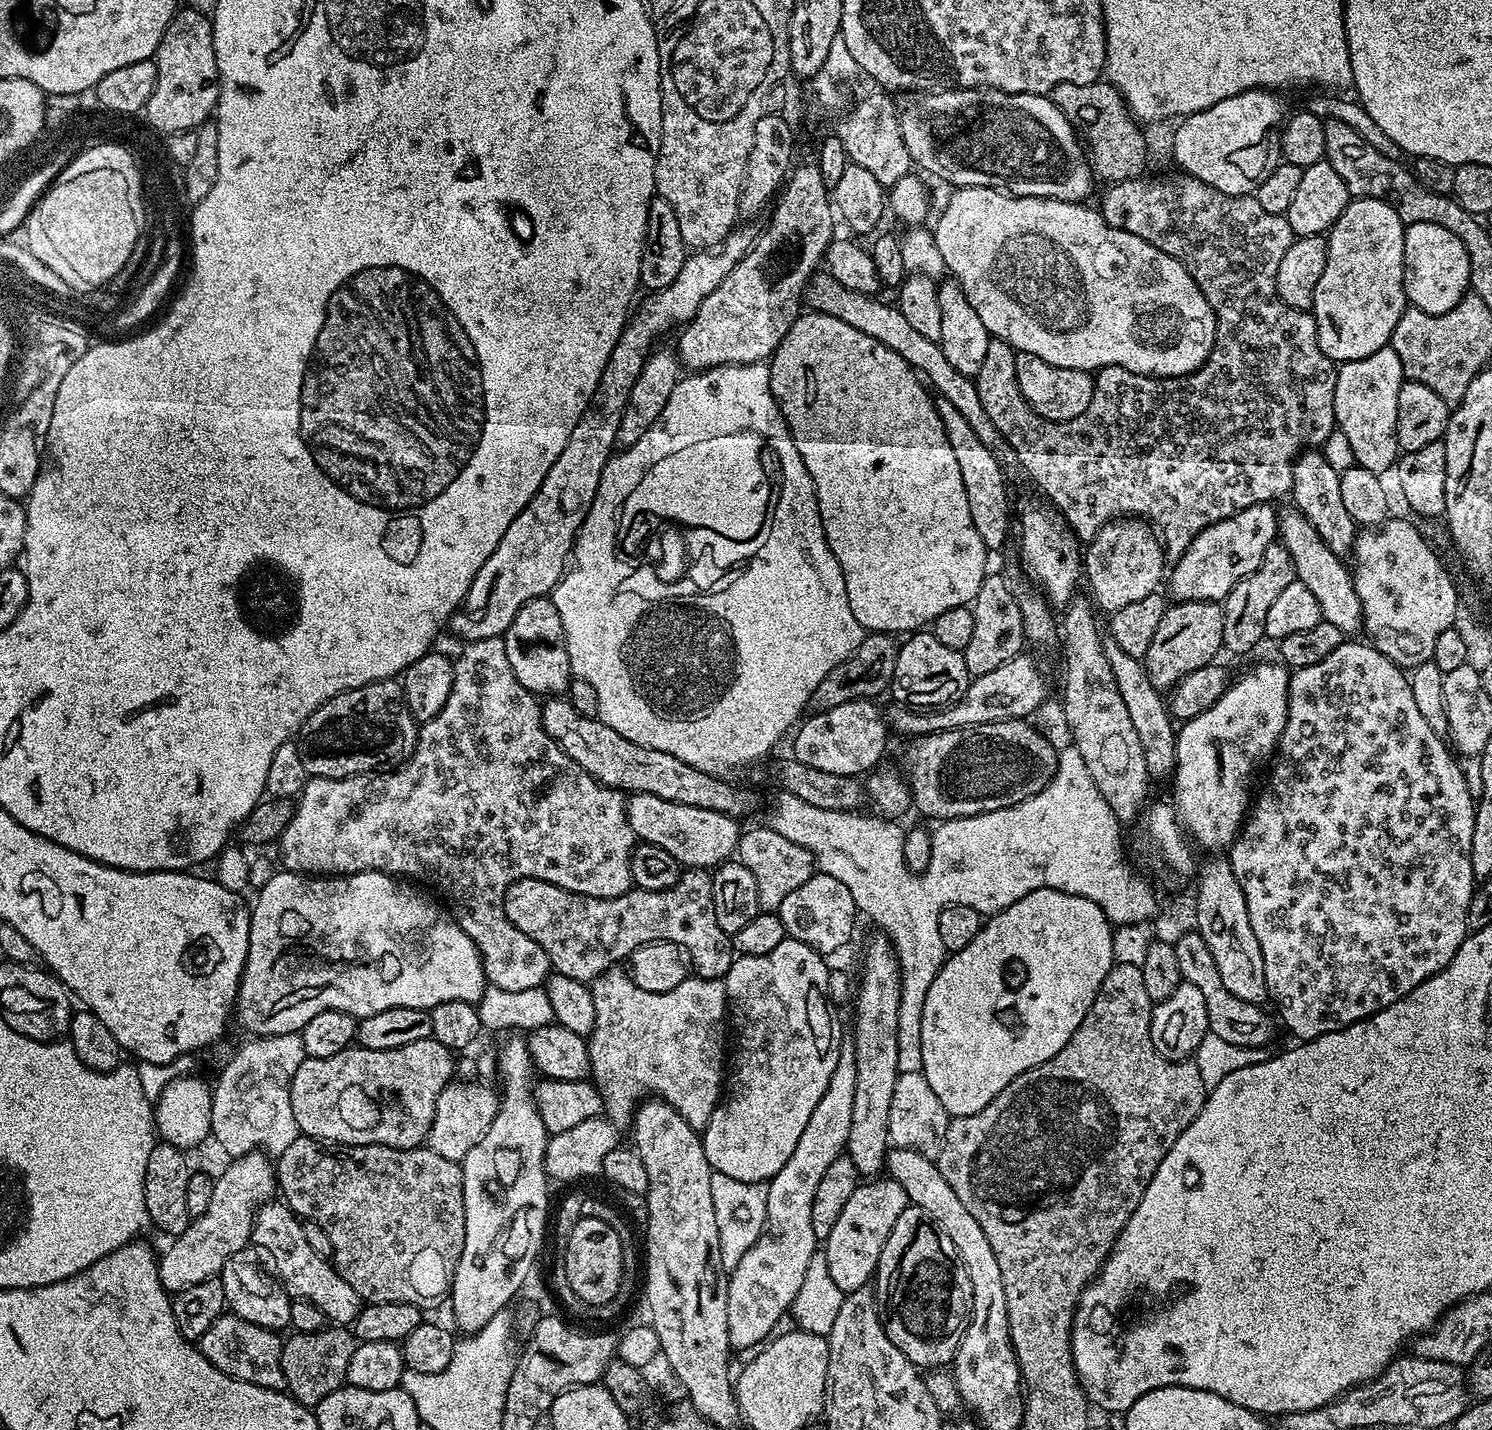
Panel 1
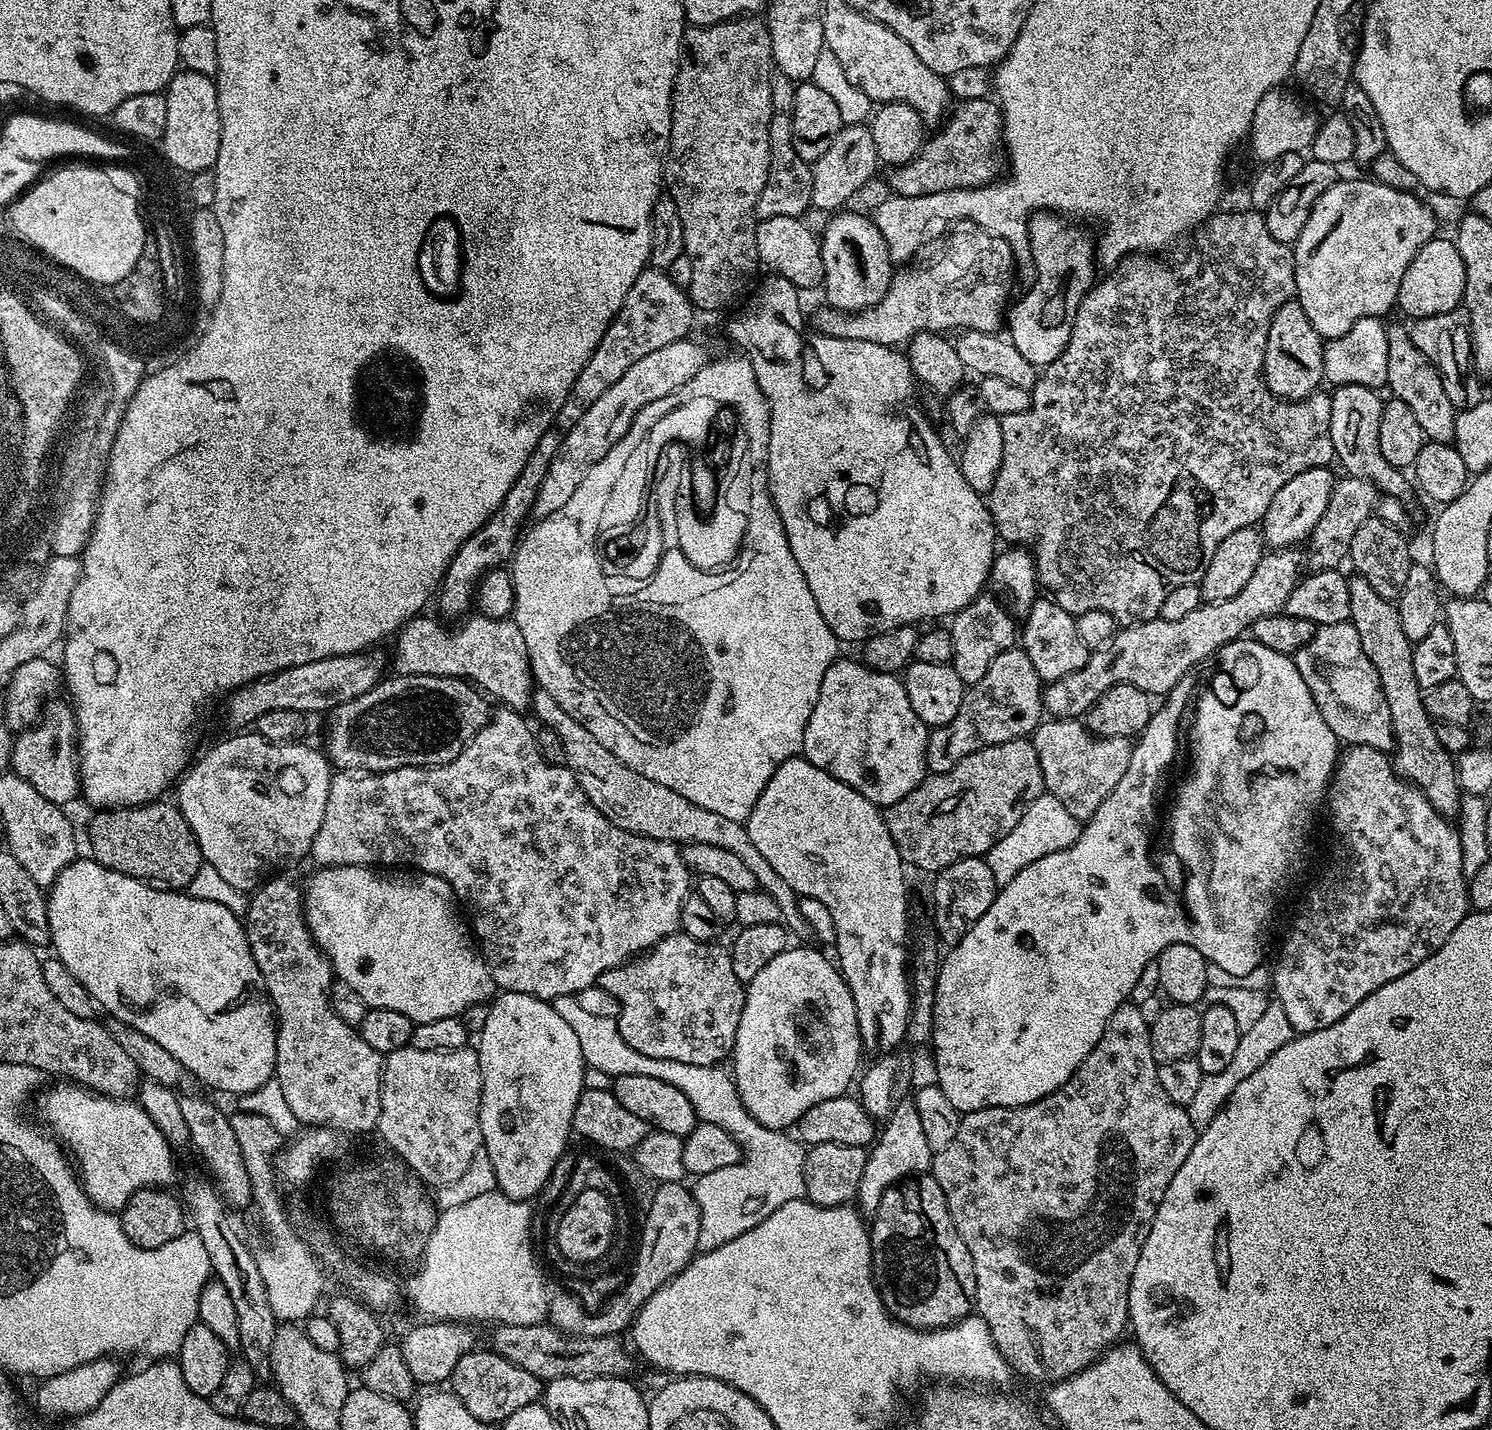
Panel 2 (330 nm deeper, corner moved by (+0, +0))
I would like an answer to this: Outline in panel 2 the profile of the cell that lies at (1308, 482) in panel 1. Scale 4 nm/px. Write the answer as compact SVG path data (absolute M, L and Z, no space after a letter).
M1355 574L1348 576L1350 586L1350 622L1358 630L1358 642L1362 642L1362 654L1370 658L1380 679L1384 701L1390 714L1394 737L1394 767L1403 780L1415 784L1421 794L1434 806L1434 810L1445 818L1459 813L1462 793L1456 783L1456 761L1443 748L1435 734L1436 724L1424 709L1422 690L1418 678L1414 678L1412 661L1413 641L1406 638L1402 622L1398 622L1395 603L1382 598L1366 582L1366 578Z

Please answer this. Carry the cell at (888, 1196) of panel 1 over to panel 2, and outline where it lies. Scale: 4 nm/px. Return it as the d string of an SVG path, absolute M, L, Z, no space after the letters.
M911 1099L893 1103L892 1112L883 1121L878 1135L871 1145L866 1162L866 1170L862 1172L862 1182L858 1186L855 1203L864 1214L875 1214L882 1202L882 1194L890 1186L899 1184L905 1178L924 1174L932 1167L934 1153L930 1142L926 1142L926 1133L922 1130L922 1121L918 1119L918 1110Z

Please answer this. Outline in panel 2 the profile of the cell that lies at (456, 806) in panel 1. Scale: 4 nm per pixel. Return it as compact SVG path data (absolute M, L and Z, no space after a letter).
M497 707L491 713L488 724L448 764L433 768L399 768L393 772L349 772L340 770L332 777L330 798L322 826L312 843L310 860L316 866L337 868L338 866L395 866L400 870L429 872L441 876L454 890L462 905L471 931L478 941L479 951L492 975L497 989L506 992L521 992L536 996L539 1000L554 1002L559 996L575 996L577 992L593 987L606 970L616 968L653 948L668 936L673 936L680 927L682 902L693 887L694 880L688 871L681 849L665 840L639 836L614 826L586 798L578 778L567 766L552 764L536 745L536 732L528 729L525 717L510 708Z

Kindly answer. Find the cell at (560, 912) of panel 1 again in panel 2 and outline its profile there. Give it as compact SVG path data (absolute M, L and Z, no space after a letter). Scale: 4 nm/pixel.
M677 930L673 936L668 936L662 942L655 944L653 948L648 949L648 951L642 952L638 956L633 956L631 960L619 964L616 968L606 970L606 974L600 976L598 986L602 990L614 994L614 998L618 998L623 1015L625 1017L628 1015L632 1019L632 1032L630 1031L628 1041L630 1046L634 1046L634 1050L638 1050L638 1054L646 1054L646 1058L658 1058L659 1060L669 1060L670 1062L686 1062L690 1066L716 1066L731 1057L732 1047L738 1034L738 1018L742 1018L746 984L745 981L738 978L738 974L734 974L732 953L725 945L724 948L722 945L723 943L720 942L695 940Z

